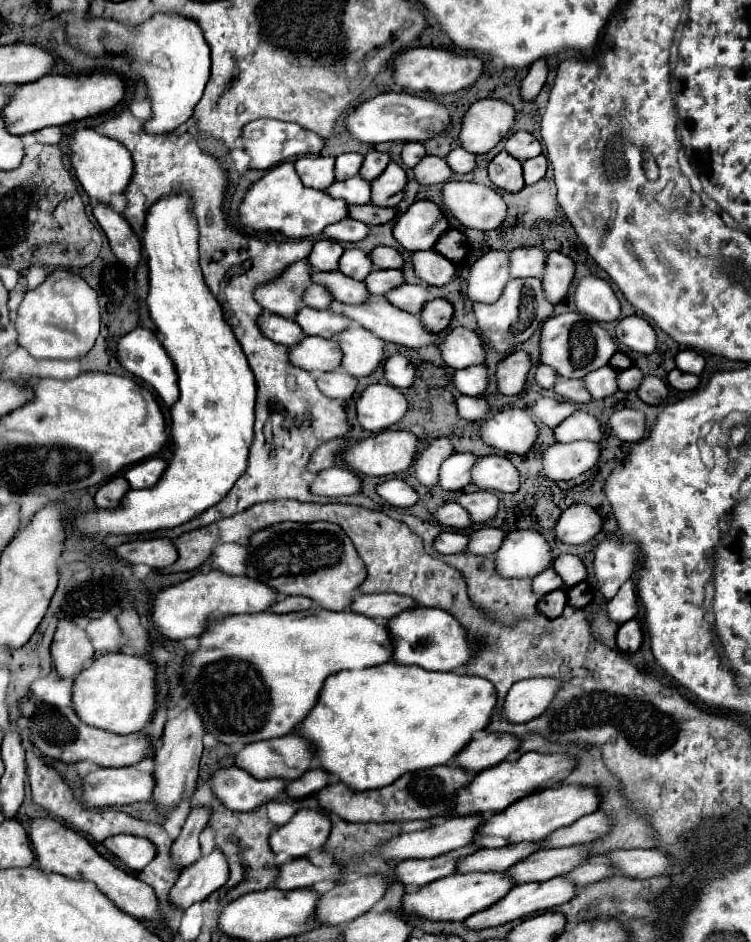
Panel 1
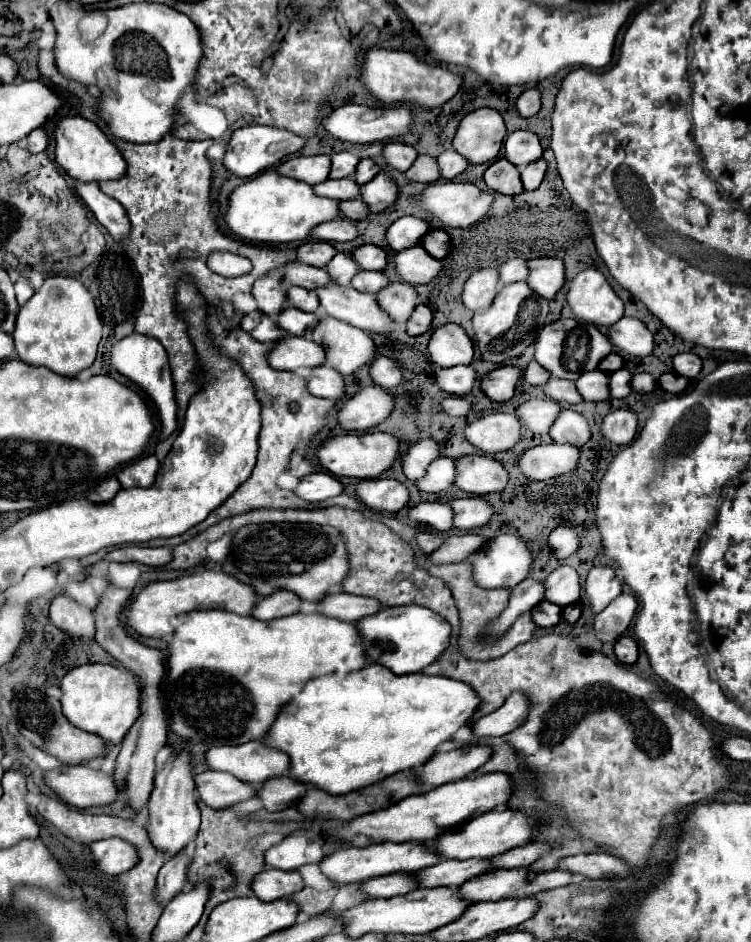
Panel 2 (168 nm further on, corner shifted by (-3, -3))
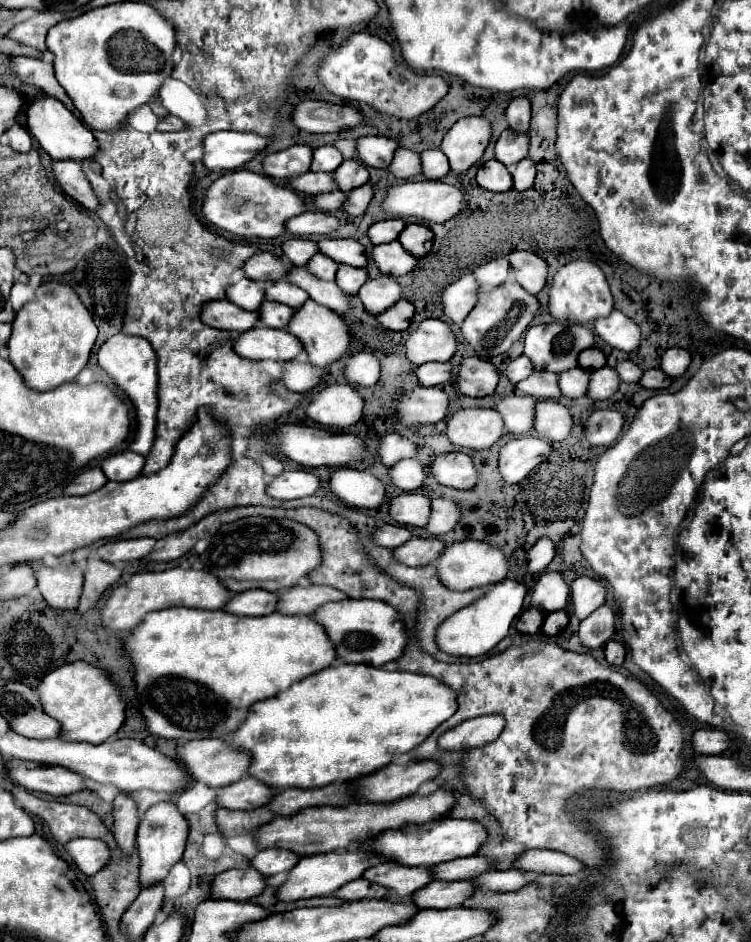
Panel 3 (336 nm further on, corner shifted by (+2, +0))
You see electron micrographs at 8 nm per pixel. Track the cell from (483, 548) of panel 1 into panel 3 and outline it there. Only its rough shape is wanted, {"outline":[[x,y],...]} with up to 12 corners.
{"outline":[[413,537],[395,549],[395,559],[409,567],[431,565],[445,551],[441,539]]}

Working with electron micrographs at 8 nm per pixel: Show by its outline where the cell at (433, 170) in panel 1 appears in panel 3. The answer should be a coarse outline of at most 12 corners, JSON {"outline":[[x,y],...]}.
{"outline":[[397,149],[389,171],[399,179],[421,175],[421,155]]}

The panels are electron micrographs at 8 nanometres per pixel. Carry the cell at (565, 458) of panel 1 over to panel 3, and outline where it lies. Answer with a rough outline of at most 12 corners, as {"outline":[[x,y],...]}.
{"outline":[[535,437],[501,447],[499,471],[519,483],[553,453]]}

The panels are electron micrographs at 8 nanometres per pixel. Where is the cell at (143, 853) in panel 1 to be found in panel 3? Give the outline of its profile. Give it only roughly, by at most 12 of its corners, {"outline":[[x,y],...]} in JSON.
{"outline":[[73,839],[65,849],[85,875],[111,859],[103,839]]}

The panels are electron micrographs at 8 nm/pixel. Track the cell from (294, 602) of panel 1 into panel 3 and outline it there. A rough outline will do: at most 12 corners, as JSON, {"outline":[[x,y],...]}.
{"outline":[[265,589],[235,593],[223,609],[235,615],[271,615],[277,595]]}

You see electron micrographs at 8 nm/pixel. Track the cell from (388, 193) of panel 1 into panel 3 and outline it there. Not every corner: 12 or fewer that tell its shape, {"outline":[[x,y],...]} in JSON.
{"outline":[[369,183],[347,193],[343,209],[363,215],[373,199]]}

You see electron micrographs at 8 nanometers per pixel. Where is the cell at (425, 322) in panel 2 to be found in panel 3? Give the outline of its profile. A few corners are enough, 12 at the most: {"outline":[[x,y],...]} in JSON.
{"outline":[[401,299],[377,315],[383,327],[405,331],[411,325],[413,303]]}

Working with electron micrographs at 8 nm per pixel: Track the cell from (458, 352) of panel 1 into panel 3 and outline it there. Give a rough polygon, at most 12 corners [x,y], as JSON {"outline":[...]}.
{"outline":[[425,319],[405,343],[415,365],[449,361],[457,351],[451,325]]}

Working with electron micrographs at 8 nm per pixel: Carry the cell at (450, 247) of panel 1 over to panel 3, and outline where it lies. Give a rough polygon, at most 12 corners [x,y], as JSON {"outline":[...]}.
{"outline":[[411,223],[399,235],[401,245],[415,257],[433,247],[433,231]]}

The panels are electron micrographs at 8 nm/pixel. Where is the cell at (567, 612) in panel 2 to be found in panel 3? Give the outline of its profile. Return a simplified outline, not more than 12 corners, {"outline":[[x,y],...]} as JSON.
{"outline":[[565,609],[547,615],[541,631],[557,635],[567,627]]}

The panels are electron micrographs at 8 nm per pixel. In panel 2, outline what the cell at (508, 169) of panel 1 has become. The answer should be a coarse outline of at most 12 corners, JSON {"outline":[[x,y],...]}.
{"outline":[[496,160],[484,182],[500,194],[522,194],[518,168]]}

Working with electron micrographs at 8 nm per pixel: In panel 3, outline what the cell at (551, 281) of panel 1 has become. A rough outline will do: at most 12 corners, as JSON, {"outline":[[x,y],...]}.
{"outline":[[527,251],[509,255],[517,283],[537,295],[549,267]]}

